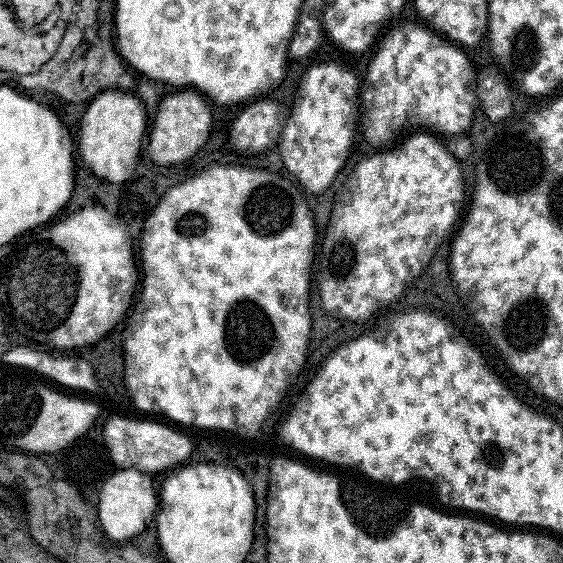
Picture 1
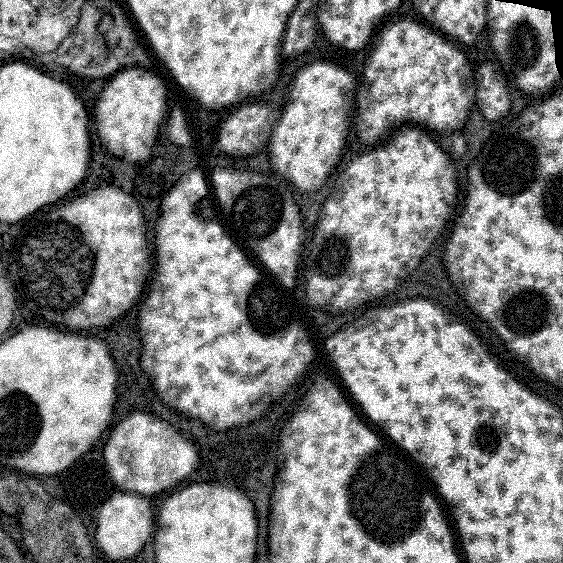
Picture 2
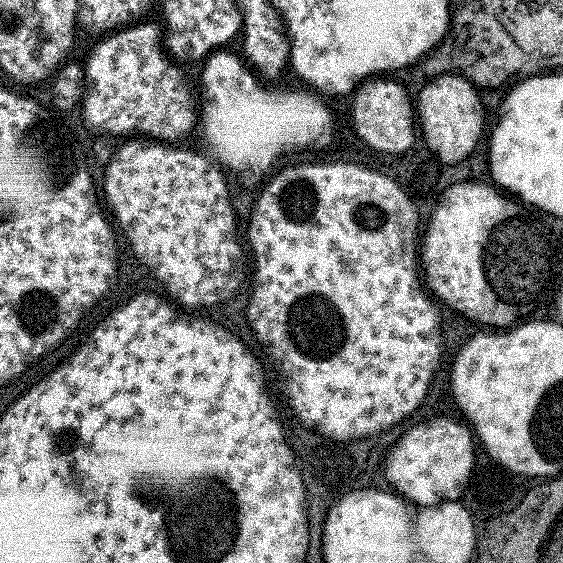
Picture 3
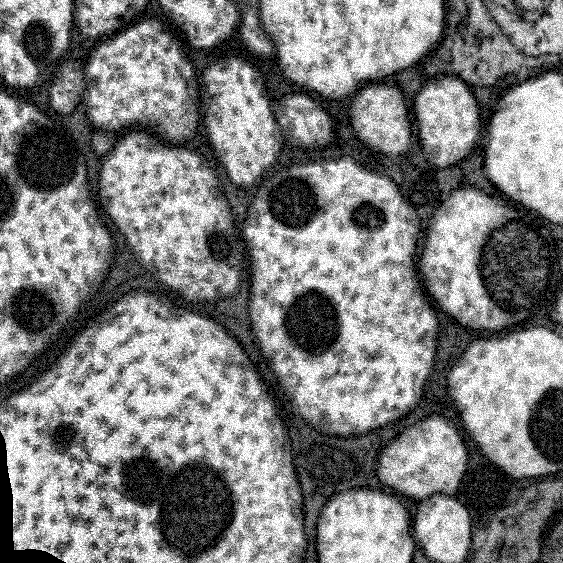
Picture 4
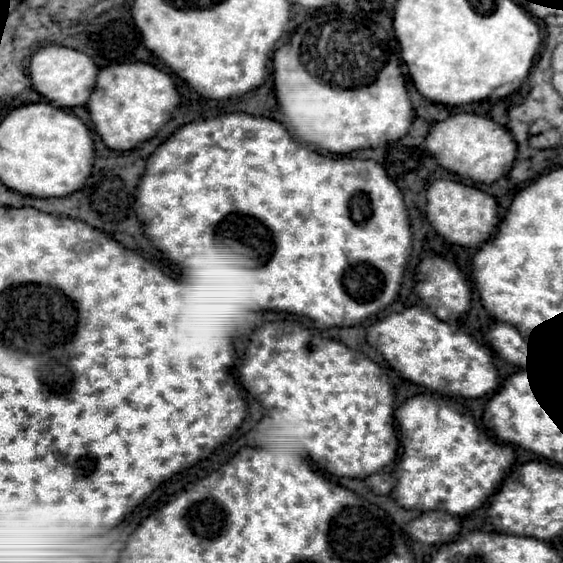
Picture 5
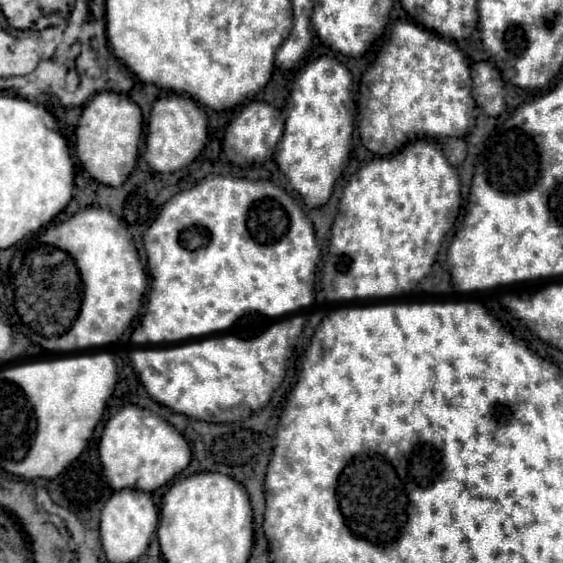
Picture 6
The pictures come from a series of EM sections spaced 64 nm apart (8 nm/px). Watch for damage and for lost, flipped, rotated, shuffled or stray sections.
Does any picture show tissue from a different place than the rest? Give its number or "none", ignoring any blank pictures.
none

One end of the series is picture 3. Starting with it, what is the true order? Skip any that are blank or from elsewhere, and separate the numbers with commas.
3, 5, 6, 4, 1, 2

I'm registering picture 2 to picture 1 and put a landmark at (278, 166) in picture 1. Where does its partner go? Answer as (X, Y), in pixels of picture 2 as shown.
(267, 168)

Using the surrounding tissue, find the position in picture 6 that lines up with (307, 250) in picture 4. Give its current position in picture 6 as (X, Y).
(257, 270)

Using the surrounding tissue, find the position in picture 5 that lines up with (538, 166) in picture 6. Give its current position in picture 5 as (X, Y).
(348, 559)

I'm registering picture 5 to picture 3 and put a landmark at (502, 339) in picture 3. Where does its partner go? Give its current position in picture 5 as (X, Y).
(264, 54)

